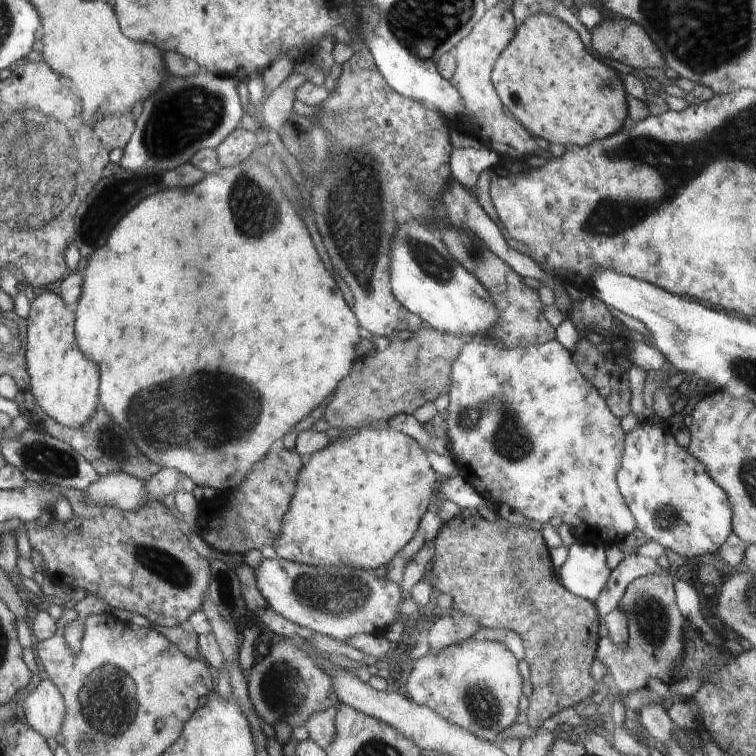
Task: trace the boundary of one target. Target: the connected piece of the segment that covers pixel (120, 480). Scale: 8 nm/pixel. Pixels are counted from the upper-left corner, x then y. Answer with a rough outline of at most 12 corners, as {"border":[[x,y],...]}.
{"border":[[128,473],[104,474],[85,492],[89,505],[138,511],[148,500]]}

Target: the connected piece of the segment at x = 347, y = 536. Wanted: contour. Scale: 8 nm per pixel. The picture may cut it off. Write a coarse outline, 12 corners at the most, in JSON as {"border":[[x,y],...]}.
{"border":[[371,426],[300,470],[279,558],[374,571],[438,480]]}

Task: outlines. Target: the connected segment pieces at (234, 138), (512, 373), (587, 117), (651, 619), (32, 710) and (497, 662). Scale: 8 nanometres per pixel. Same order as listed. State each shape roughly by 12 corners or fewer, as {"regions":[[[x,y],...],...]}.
{"regions":[[[241,127],[216,148],[220,166],[232,167],[258,151],[254,133]],[[556,339],[466,341],[458,476],[581,541],[636,533],[625,436]],[[553,15],[528,16],[492,70],[534,136],[618,132],[626,92]],[[654,573],[620,602],[624,648],[595,652],[622,694],[672,682],[683,655],[673,578]],[[44,680],[22,696],[19,713],[42,737],[60,734],[66,706]],[[500,642],[420,656],[408,698],[497,744],[523,679]]]}

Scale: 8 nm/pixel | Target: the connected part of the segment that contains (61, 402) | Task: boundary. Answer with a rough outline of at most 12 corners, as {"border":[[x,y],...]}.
{"border":[[42,289],[28,322],[34,400],[80,427],[100,404],[98,364],[74,316]]}

